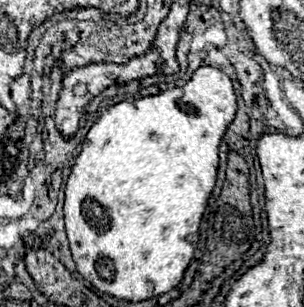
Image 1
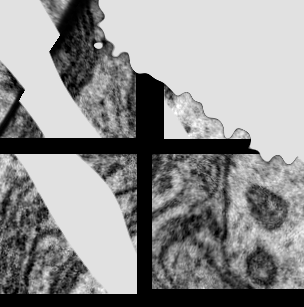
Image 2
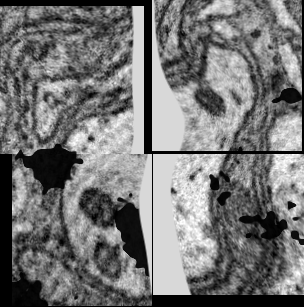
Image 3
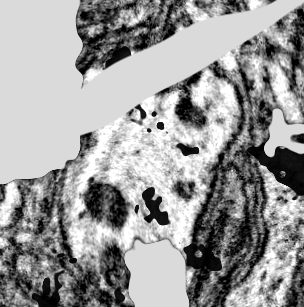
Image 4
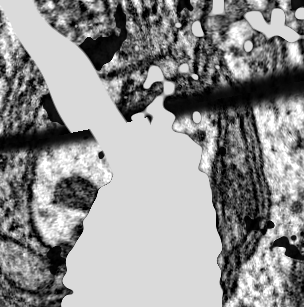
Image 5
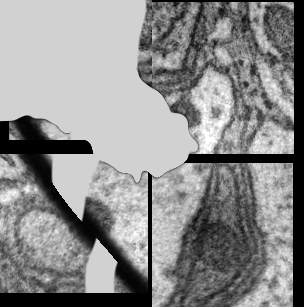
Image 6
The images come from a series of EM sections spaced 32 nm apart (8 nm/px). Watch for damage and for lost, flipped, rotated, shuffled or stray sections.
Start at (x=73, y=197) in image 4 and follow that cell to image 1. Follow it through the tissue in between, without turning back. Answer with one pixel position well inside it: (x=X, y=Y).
(x=122, y=205)

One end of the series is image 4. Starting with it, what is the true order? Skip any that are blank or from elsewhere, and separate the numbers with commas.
4, 5, 6, 3, 2, 1

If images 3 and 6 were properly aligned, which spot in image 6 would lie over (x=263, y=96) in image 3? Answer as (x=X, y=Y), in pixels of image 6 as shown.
(x=244, y=112)

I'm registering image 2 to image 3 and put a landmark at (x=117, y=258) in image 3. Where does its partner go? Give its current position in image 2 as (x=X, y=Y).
(x=272, y=263)

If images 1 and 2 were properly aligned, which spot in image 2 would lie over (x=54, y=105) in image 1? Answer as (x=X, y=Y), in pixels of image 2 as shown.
(x=25, y=277)

